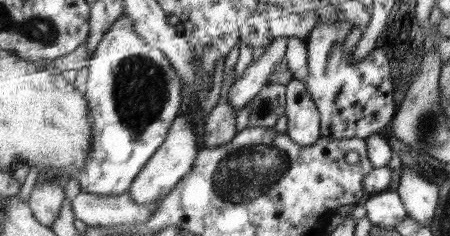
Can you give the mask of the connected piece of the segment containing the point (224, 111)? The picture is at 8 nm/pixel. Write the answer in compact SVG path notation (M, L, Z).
M233 74L228 76L221 87L220 99L212 111L202 119L204 148L218 148L230 143L237 135L236 111L228 104L228 92L234 84Z

